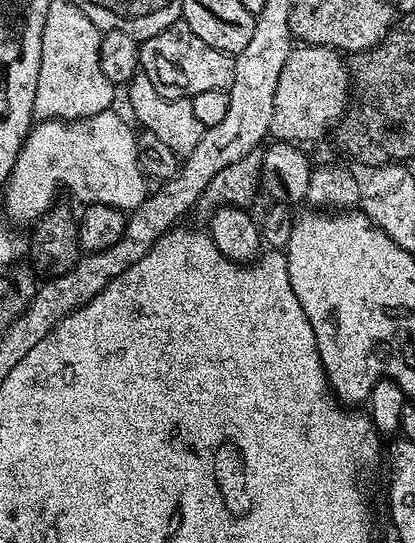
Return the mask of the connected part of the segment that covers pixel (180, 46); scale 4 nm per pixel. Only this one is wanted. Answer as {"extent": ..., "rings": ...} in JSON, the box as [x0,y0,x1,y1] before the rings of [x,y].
{"extent":[140,20,235,100],"rings":[[[178,20],[163,28],[163,32],[144,39],[140,48],[140,73],[145,74],[151,84],[155,84],[159,96],[192,100],[199,92],[228,91],[235,80],[234,55],[219,48],[211,48],[211,44],[199,40],[199,36],[195,36],[195,32],[191,32],[191,28],[187,28],[183,20]]]}

